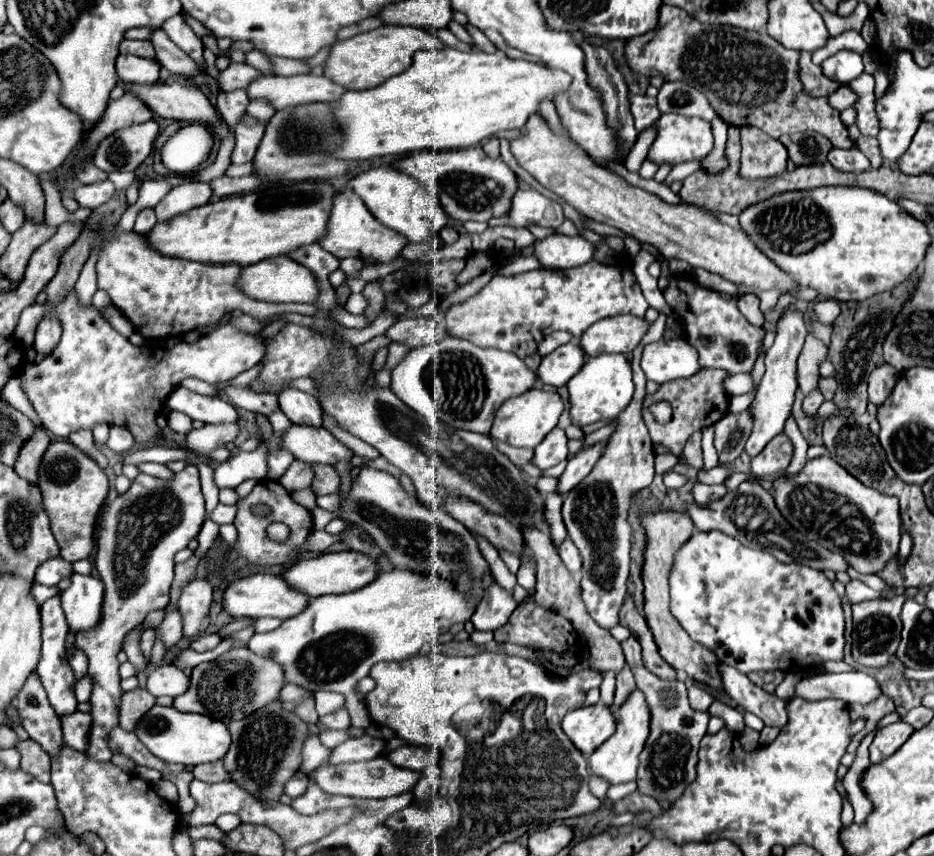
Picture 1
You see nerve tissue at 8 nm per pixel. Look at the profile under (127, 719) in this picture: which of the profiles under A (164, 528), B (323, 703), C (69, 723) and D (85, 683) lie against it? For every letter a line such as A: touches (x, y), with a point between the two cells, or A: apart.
A: touches (119, 709)
B: apart
C: apart
D: apart

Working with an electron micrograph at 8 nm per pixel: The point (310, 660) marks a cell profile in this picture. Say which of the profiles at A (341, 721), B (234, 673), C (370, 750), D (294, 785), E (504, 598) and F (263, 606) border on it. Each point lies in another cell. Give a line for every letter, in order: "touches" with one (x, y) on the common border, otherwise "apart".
A: touches (348, 715)
B: touches (269, 658)
C: touches (357, 727)
D: apart
E: touches (480, 601)
F: touches (300, 612)

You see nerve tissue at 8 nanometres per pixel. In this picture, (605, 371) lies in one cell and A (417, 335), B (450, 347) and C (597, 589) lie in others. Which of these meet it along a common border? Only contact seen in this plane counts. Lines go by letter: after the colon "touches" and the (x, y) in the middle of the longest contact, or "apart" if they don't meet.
A: apart
B: apart
C: touches (633, 392)

